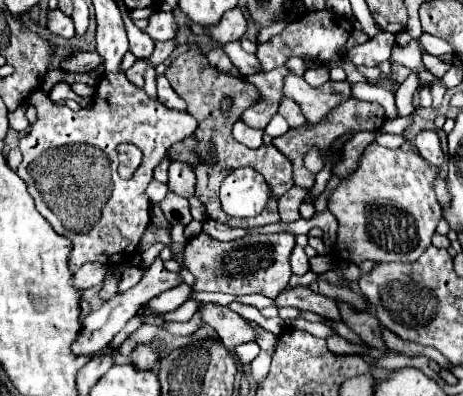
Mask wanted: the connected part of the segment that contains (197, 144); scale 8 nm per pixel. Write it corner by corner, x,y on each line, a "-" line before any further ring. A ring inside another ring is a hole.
191,44
185,54
175,58
171,62
171,66
167,68
165,76
169,78
171,88
187,102
187,106
189,106
187,112
199,122
197,130
189,138
171,146
169,156
171,156
171,160
187,162
195,170
195,174
197,174
195,194
207,208
209,218
219,220
219,222
229,222
229,216
223,214
223,208
219,204
219,186
231,170
235,170
239,166
253,166
257,172
261,172
267,178
267,184
271,188
271,202
267,202
267,212
255,216
251,222
235,222
235,228
257,228
257,226
279,222
281,218
277,212
277,200
293,186
291,162
275,146
265,144
257,150
251,150
251,148
235,142
235,138
231,134
231,126
241,118
243,110
247,110
251,104
255,104
261,98
259,90
255,90
255,86
247,78
233,76
229,72
221,72
221,70
213,68
197,44
-
225,96
229,96
233,100
233,108
227,114
221,112
221,100

